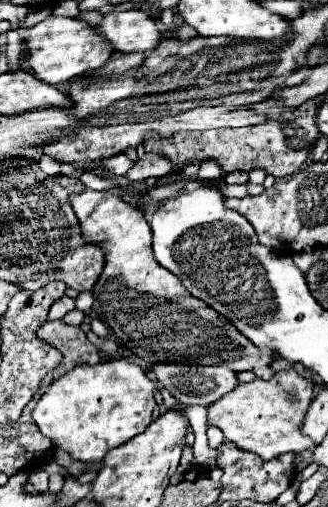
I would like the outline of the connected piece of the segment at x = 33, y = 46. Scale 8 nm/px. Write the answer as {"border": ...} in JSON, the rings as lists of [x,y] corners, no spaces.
{"border":[[[48,17],[34,25],[32,29],[20,31],[20,39],[26,41],[28,49],[28,65],[34,75],[50,85],[64,83],[72,77],[80,77],[84,71],[96,69],[106,63],[114,51],[110,51],[110,43],[94,31],[84,19],[66,19],[66,17]]]}

